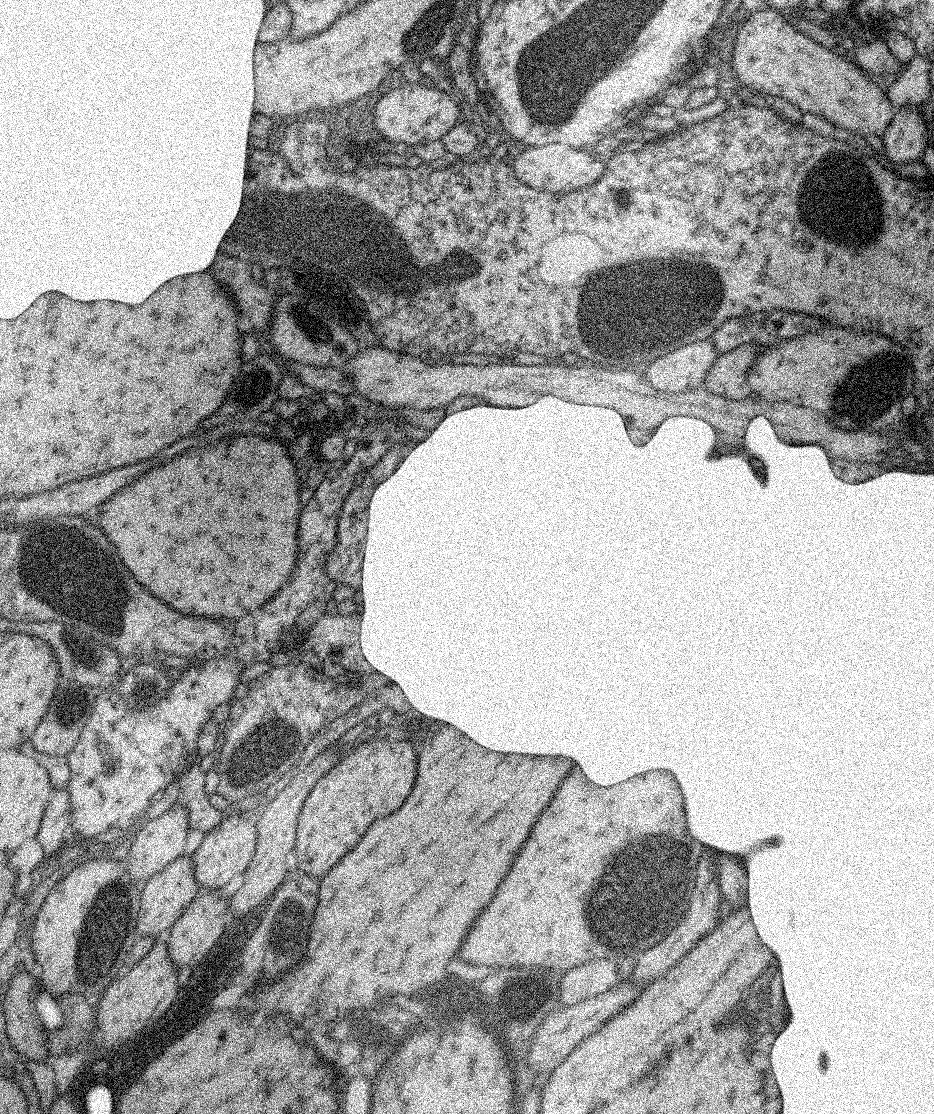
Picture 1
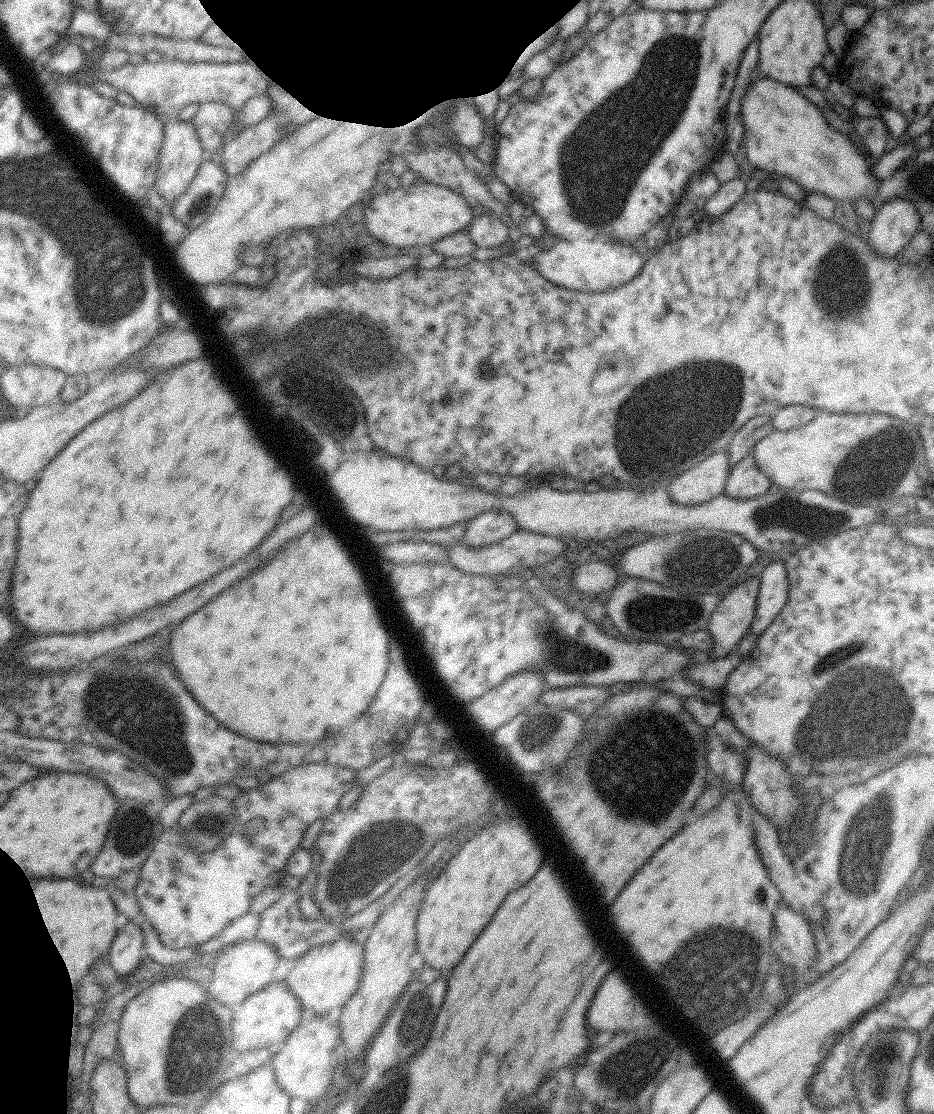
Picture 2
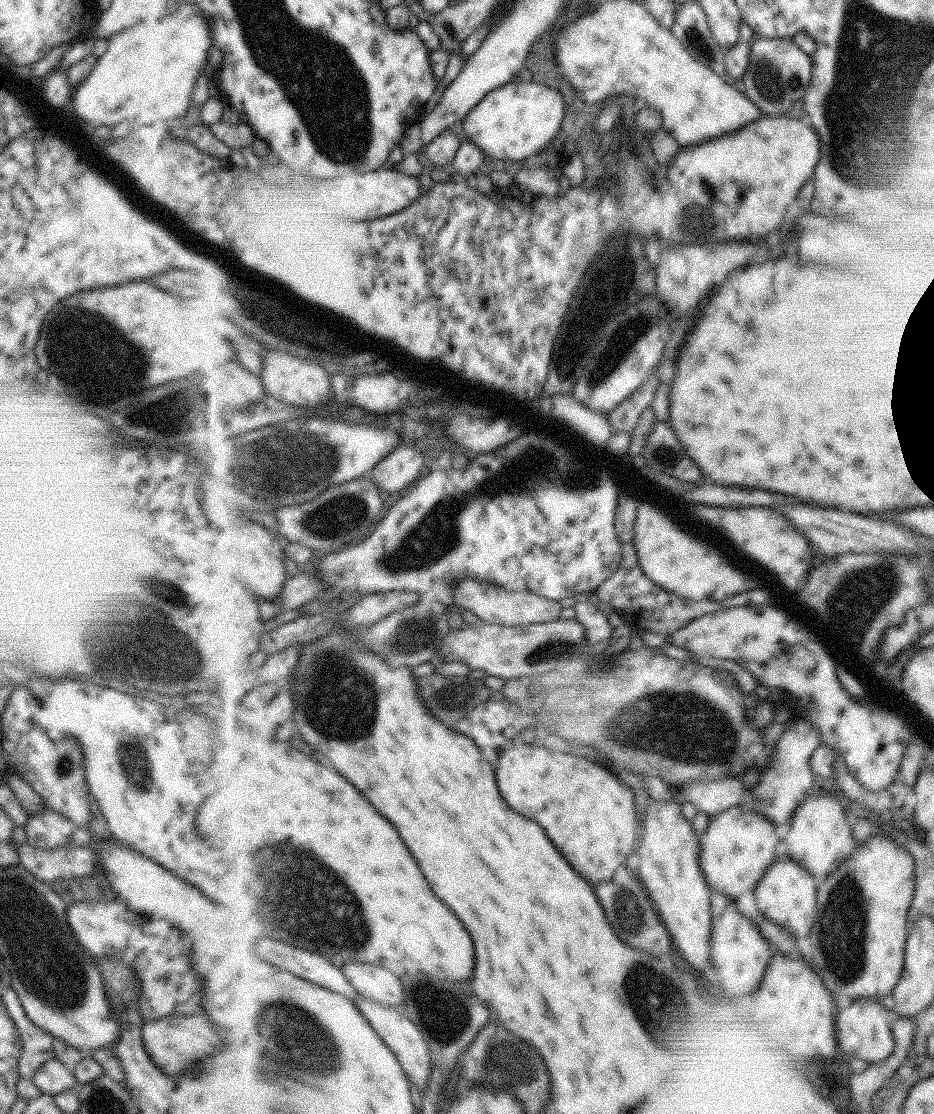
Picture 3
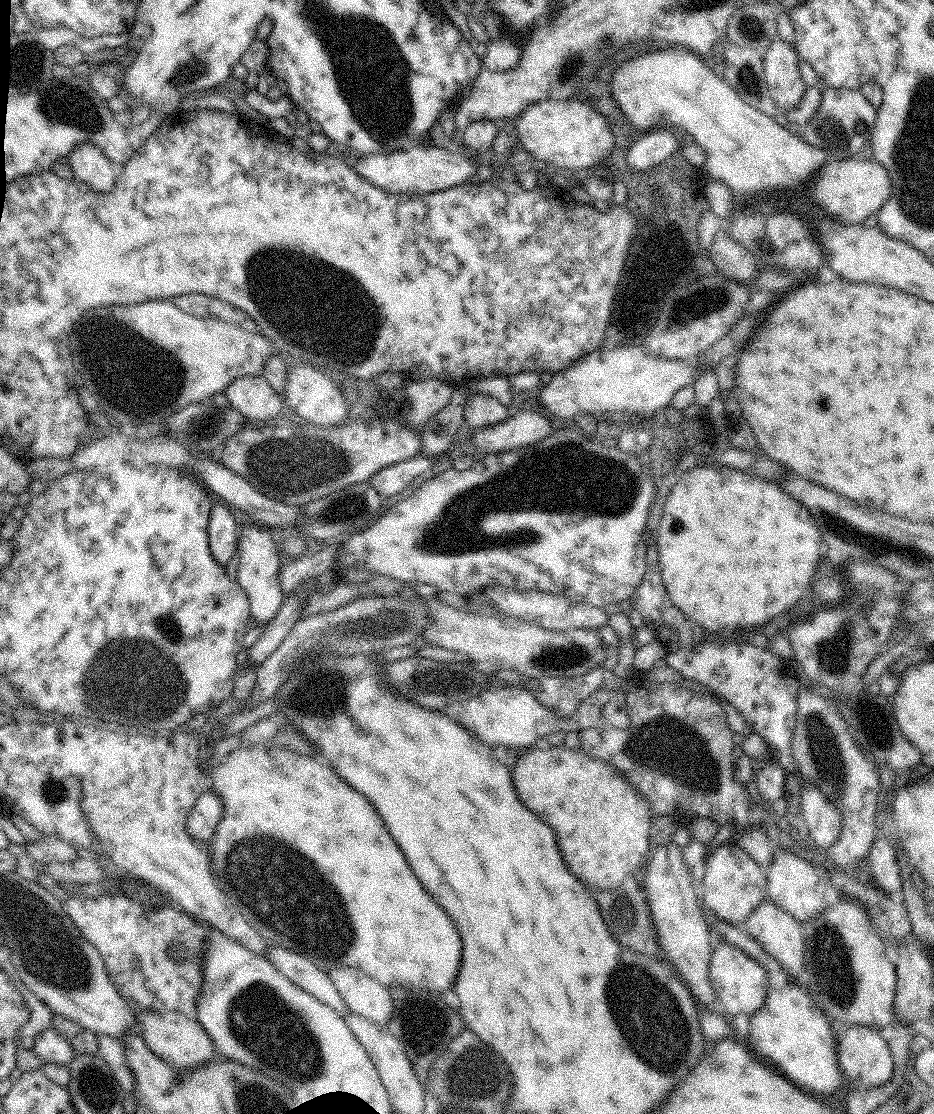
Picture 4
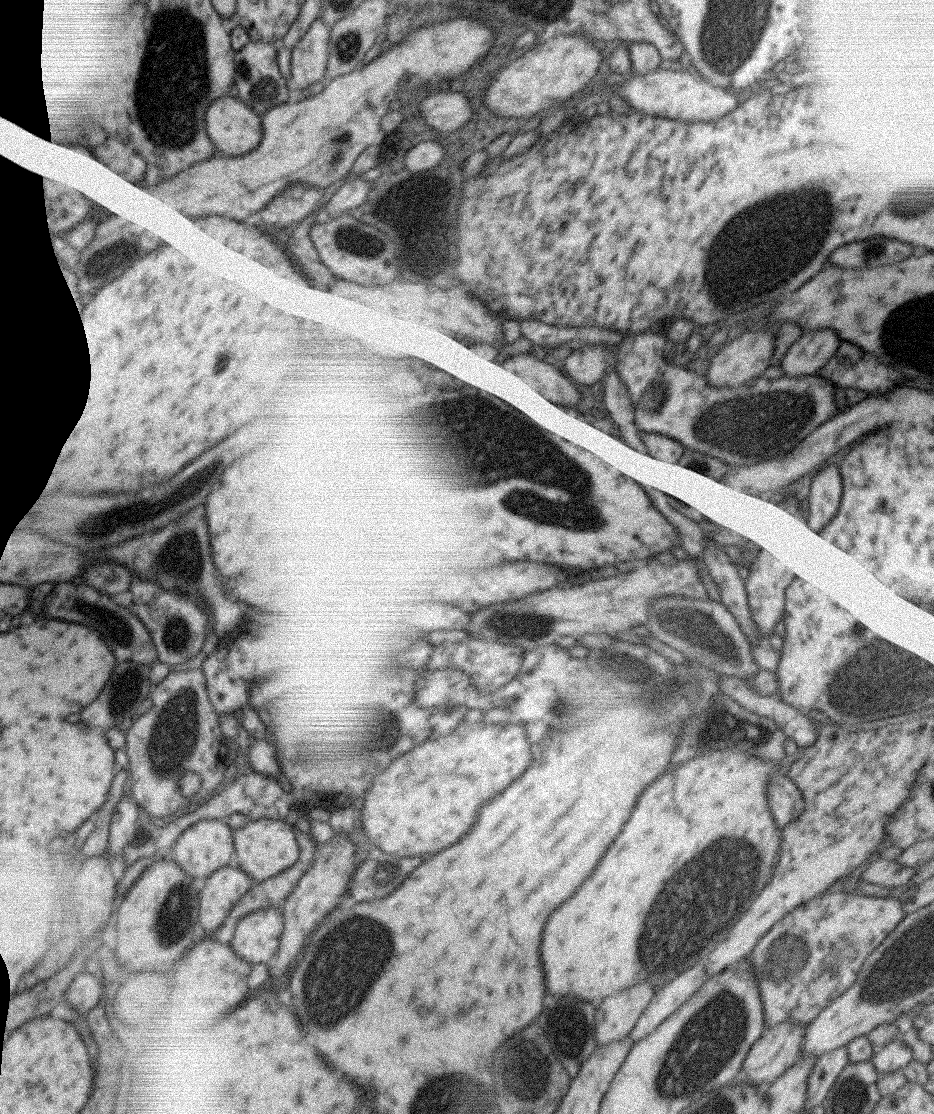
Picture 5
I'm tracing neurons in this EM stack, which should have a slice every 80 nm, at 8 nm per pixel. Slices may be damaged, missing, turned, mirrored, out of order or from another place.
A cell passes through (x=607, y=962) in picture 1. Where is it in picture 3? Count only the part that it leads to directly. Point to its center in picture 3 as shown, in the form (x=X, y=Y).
(x=380, y=984)

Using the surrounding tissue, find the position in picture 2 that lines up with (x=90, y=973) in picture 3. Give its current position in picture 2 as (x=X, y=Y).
(x=912, y=1052)

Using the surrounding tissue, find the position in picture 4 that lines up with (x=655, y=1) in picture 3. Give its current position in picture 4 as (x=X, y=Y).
(x=711, y=44)

